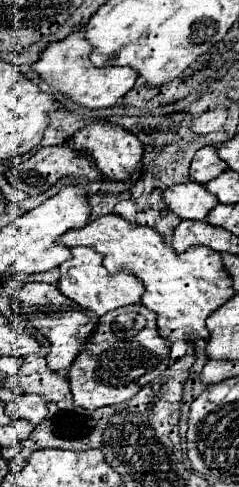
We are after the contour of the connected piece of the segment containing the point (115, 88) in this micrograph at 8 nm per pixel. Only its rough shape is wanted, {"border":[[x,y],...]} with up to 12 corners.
{"border":[[84,24],[32,68],[88,108],[114,106],[136,84],[130,66],[98,68]]}

